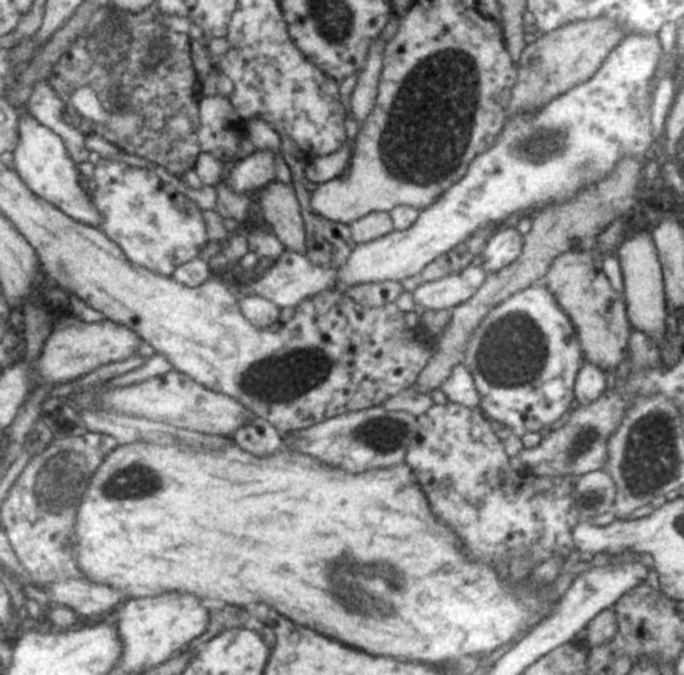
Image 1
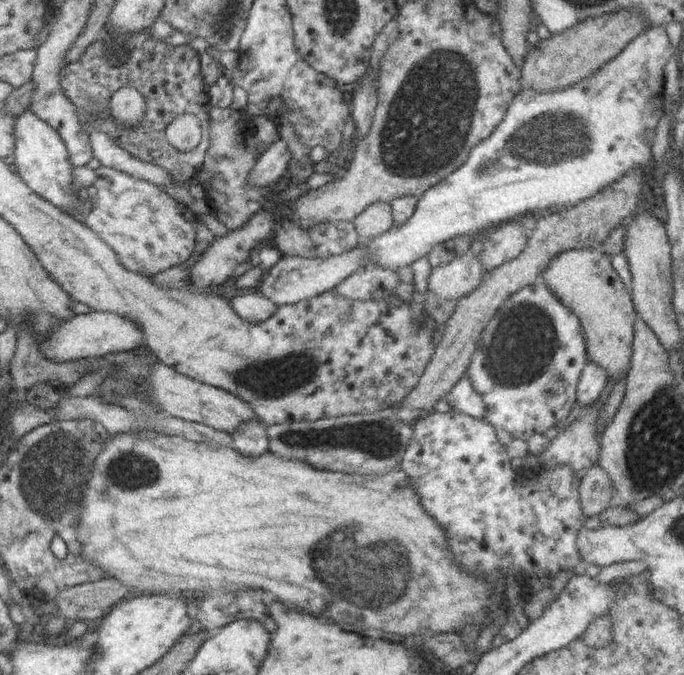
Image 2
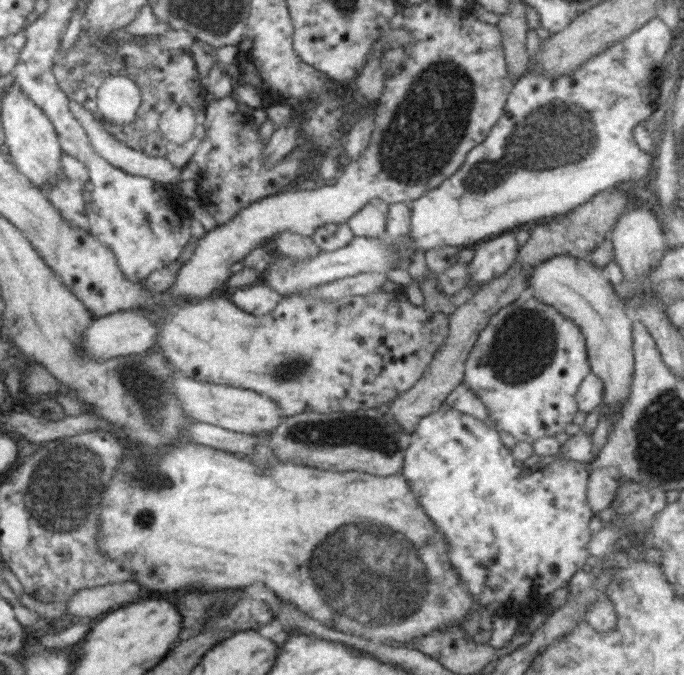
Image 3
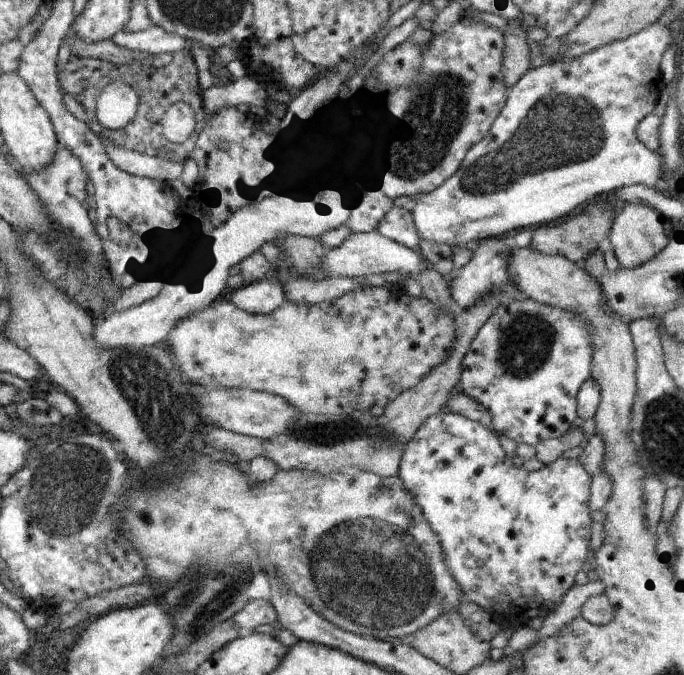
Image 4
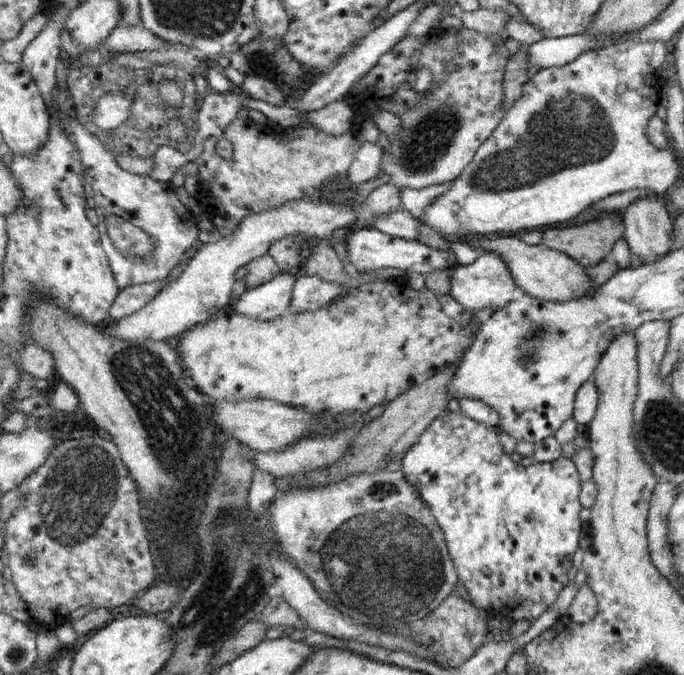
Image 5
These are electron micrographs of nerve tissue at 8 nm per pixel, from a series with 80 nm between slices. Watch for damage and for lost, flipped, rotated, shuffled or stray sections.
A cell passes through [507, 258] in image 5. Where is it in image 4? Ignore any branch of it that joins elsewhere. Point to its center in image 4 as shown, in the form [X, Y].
[664, 667]

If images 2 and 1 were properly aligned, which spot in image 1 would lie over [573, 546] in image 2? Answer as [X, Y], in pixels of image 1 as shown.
[576, 542]

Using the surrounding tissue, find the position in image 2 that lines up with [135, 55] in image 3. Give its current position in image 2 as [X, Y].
[144, 67]

